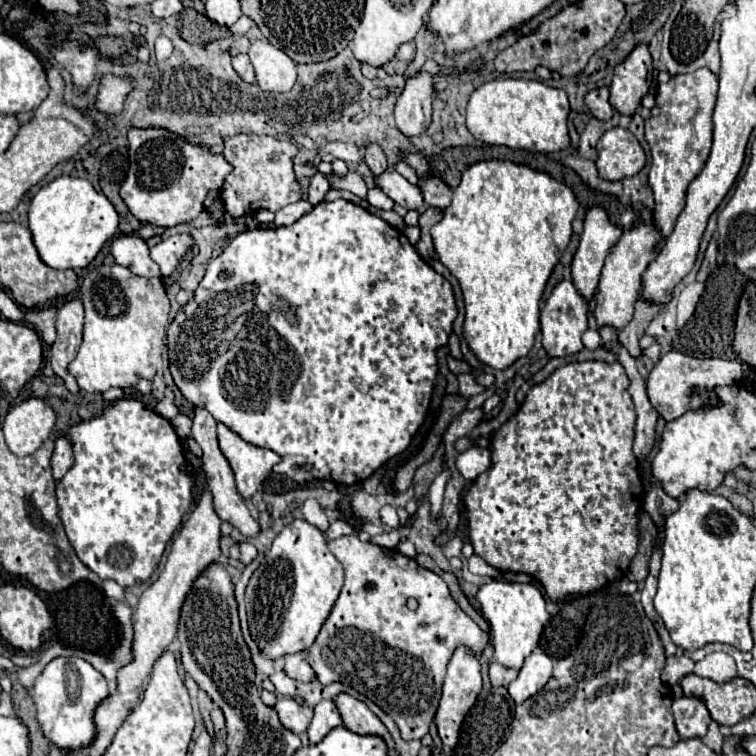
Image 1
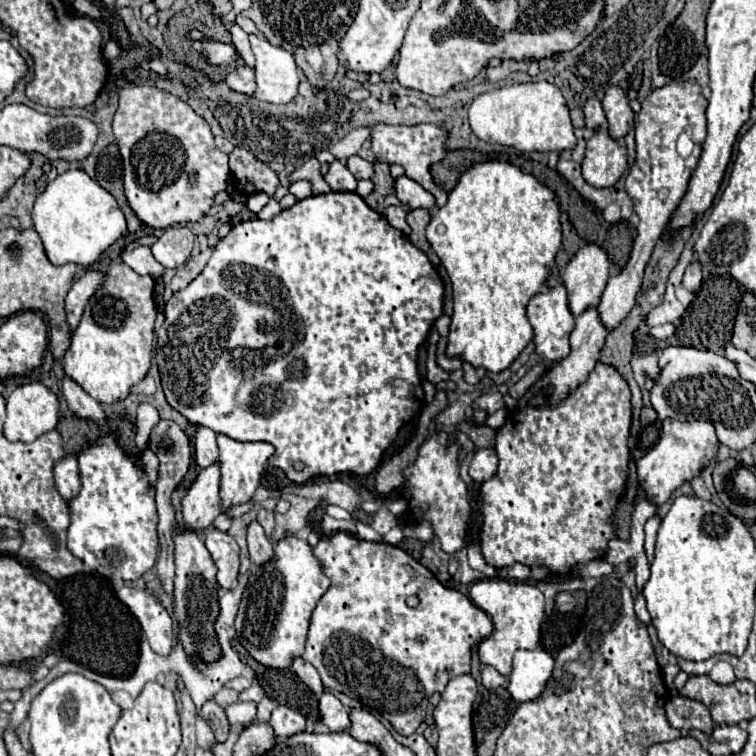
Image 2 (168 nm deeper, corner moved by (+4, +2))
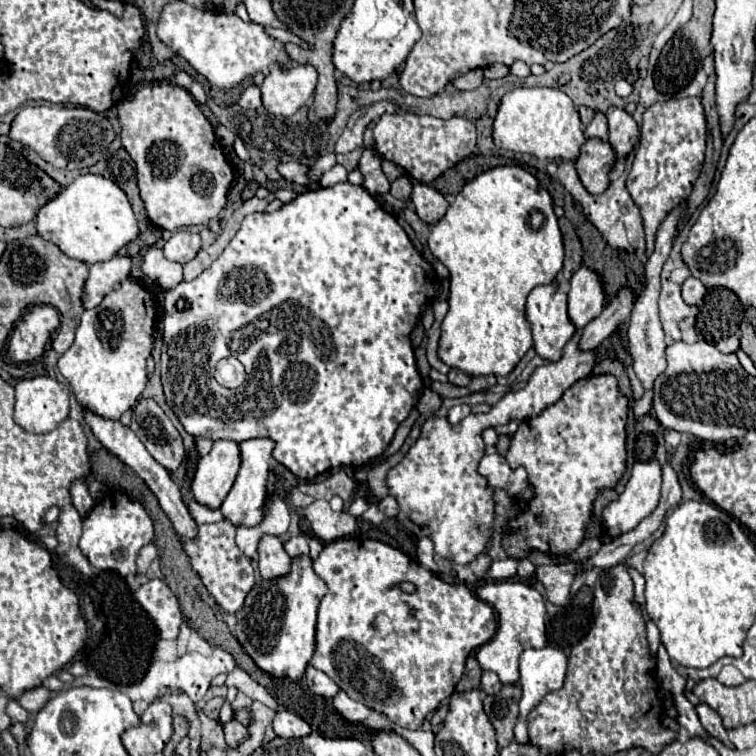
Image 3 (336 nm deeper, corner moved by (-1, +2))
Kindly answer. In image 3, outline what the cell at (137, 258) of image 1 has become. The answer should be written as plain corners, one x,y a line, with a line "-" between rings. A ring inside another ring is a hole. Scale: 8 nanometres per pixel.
151,246
143,260
141,260
141,272
151,278
155,284
163,286
165,290
175,288
183,280
183,266
177,262
171,262
163,256
163,252
155,246

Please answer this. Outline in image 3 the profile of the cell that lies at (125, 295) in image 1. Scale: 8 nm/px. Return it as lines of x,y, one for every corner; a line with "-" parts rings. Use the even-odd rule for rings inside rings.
127,278
121,288
107,294
95,310
83,312
75,342
57,364
83,408
103,418
119,418
125,410
135,406
147,386
147,358
153,352
153,326
153,296
133,278

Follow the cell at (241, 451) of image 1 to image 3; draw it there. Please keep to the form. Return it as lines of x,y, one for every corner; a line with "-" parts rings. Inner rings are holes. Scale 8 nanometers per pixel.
253,438
253,440
243,440
239,442
239,452
241,452
241,468
237,474
237,480
227,494
227,498
221,504
221,512
227,520
231,520
235,526
255,526
261,522
263,514
263,504
267,500
267,476
269,476
269,460
271,452
275,448
275,442
271,438

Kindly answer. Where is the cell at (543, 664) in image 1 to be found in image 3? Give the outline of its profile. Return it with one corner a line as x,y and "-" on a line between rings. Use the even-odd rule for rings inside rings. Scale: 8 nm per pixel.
541,648
541,650
525,650
519,658
521,672
521,690
523,696
519,700
519,720
515,726
515,742
525,746
527,738
527,712
531,712
545,694
555,692
563,686
567,672
567,656
557,648

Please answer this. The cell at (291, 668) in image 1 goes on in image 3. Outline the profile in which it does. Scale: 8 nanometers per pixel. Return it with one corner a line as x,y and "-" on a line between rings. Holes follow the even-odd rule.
307,666
305,670
305,680
307,680
307,686
311,688
311,692
323,696
323,698
333,698
337,694
337,684
323,672
315,670
313,666

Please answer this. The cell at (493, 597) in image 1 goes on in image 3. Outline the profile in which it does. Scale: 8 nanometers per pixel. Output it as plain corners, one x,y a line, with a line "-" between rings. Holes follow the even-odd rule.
485,582
477,586
475,592
483,602
493,606
493,610
499,614
499,628
491,642
483,644
477,650
477,660
483,670
491,670
499,676
503,684
515,684
519,680
519,656
525,648
543,648
547,644
545,625
547,612
545,612
545,600
543,596
523,584
523,582

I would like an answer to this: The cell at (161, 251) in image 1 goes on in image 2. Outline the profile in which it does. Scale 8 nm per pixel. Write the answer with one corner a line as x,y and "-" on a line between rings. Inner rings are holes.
170,226
152,246
154,258
164,268
180,268
192,252
194,234
186,226

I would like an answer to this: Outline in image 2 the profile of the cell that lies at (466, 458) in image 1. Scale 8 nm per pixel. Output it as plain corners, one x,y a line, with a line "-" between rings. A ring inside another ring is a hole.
494,448
478,450
472,458
472,464
470,464
470,476
474,482
482,484
496,474
496,468
498,468
498,458
496,458

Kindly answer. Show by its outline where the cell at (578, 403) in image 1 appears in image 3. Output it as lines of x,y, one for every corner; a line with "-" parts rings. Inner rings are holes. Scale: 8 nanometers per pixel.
599,374
579,380
563,394
563,398
557,404
547,408
543,414
531,420
523,420
519,424
517,432
511,436
511,446
505,458
513,470
519,466
527,470
533,494
531,500
515,500
517,512
507,520
503,548
509,558
523,560
529,556
529,550
539,550
553,558
559,558
575,552
583,544
597,494
605,488
615,488
615,484
627,470
627,450
625,450
627,414
629,400
619,392
615,376

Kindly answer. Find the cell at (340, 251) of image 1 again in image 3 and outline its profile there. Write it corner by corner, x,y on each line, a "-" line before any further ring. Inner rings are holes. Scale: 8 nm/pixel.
349,182
335,184
333,188
317,188
299,194
295,200
287,202
281,210
271,214
251,214
245,216
239,232
223,250
223,254
195,280
181,282
177,288
169,290
165,296
165,320
163,320
163,352
161,352
161,380
167,402
173,406
177,418
185,426
189,434
195,438
211,438
211,440
251,440
251,438
271,438
275,440
273,458
281,462
287,470
291,470
301,480
313,480
315,476
327,472
329,468
339,466
363,466
381,456
397,426
409,416
423,394
423,380
419,376
415,364
415,352
411,346
411,332
417,326
421,314
425,312
427,304
437,298
441,290
441,282
433,270
433,266
415,250
411,240
407,238
405,230
397,224
397,220
387,214
375,198
363,188
353,186
-
237,356
237,360
245,366
247,382
237,388
225,388
215,380
215,366
221,358
-
327,356
327,358
325,358
-
253,378
261,382
251,384
-
201,404
201,406
197,406
-
193,408
193,410
189,410
-
207,410
207,414
199,414
-
257,414
257,418
253,418

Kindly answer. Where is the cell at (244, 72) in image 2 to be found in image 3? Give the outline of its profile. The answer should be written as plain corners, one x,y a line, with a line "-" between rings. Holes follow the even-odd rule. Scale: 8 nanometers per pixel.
251,84
249,88
243,90
243,94
239,96
239,106
243,108
257,108
261,106
261,92
255,84

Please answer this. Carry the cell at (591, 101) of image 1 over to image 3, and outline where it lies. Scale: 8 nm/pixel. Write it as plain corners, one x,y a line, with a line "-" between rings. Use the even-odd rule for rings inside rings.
597,112
595,118
591,120
591,124
587,126
585,134
589,138
601,138
601,140
607,140
607,118
603,112

